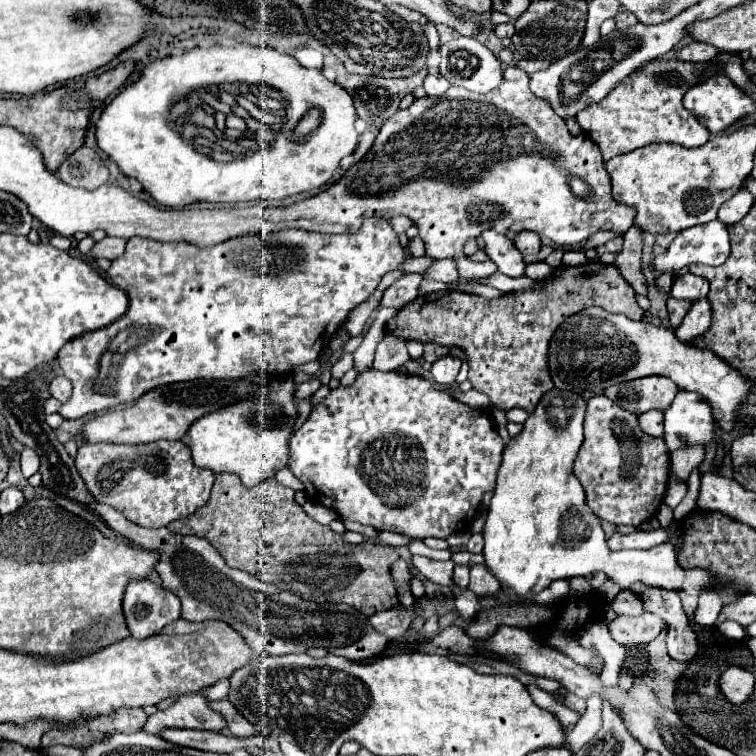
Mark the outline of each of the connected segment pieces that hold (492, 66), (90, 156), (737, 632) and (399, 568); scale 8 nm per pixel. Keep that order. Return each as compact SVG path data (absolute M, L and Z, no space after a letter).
M457 36L445 44L439 46L439 54L441 54L441 64L439 64L439 70L441 74L451 82L451 84L457 84L457 86L463 86L471 92L479 92L479 94L485 94L485 92L491 92L495 90L501 80L503 80L503 72L501 72L501 62L499 58L487 48L483 46L479 40L475 38L463 38L463 36Z
M81 146L75 154L71 154L61 164L57 176L69 186L95 190L95 188L107 184L109 170L95 150L91 150L87 146Z
M725 620L725 622L717 624L717 630L731 640L743 640L745 638L745 628L733 620Z
M403 558L393 562L391 576L395 578L395 584L399 584L399 596L411 594L411 588L407 586L407 580L411 580L411 570L409 570L409 564Z

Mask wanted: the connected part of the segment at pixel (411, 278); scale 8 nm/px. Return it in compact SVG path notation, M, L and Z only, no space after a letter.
M406 273L403 278L399 278L395 284L391 284L381 300L379 300L379 308L381 306L393 306L393 308L403 308L405 304L409 304L411 300L417 298L417 286L421 282L421 276L417 273Z

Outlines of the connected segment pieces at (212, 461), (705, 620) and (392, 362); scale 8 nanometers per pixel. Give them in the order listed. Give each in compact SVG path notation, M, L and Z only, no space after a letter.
M283 378L281 382L273 382L271 396L267 398L249 398L245 402L237 402L233 406L221 408L217 412L211 412L203 418L199 418L187 432L187 446L191 448L195 466L207 468L215 474L219 472L235 472L241 476L241 482L245 486L255 486L265 478L271 478L277 474L277 470L287 466L287 452L289 452L289 438L293 432L293 422L297 416L297 404L295 404L295 382L293 378Z
M703 592L699 596L699 606L697 612L693 616L693 622L697 628L701 630L709 630L716 626L716 621L720 611L723 608L723 603L719 600L719 596L715 592Z
M385 336L377 346L373 368L381 370L381 372L391 372L409 360L411 360L411 356L409 356L403 340L395 340L393 336Z

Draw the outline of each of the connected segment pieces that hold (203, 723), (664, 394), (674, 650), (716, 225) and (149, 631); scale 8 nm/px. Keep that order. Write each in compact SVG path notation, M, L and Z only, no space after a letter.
M183 694L167 710L157 710L153 716L149 716L143 730L151 734L157 734L165 728L219 732L225 726L227 724L223 722L223 716L219 716L217 712L211 712L211 708L207 708L207 700L201 694Z
M647 376L605 390L605 396L627 408L633 414L643 414L647 410L667 410L679 392L677 384L667 376Z
M645 590L645 608L665 622L667 654L679 662L691 662L697 656L697 636L691 620L683 612L681 600L669 590Z
M713 220L695 228L687 228L683 232L679 232L675 236L675 240L671 242L671 246L663 252L657 254L651 262L653 270L657 274L677 274L681 272L685 266L693 264L693 262L701 262L701 264L709 264L709 266L721 266L729 256L729 232L727 232L727 224Z
M131 580L123 596L123 614L133 638L143 640L181 616L179 598L151 580Z

